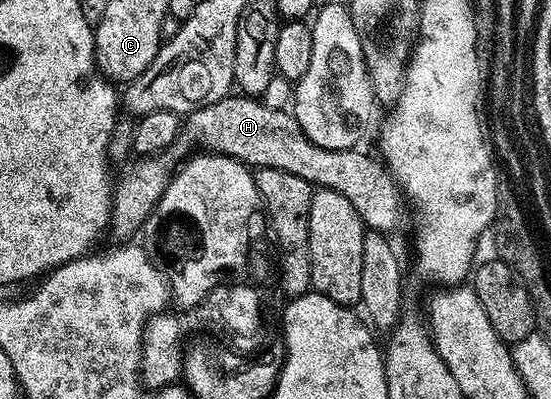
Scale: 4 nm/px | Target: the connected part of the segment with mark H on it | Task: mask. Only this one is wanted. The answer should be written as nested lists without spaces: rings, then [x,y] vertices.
[[[226,96],[215,104],[197,107],[184,119],[176,140],[166,150],[162,150],[160,154],[142,157],[122,178],[116,179],[111,234],[117,238],[125,238],[121,240],[132,239],[129,237],[144,227],[157,207],[157,202],[163,196],[179,163],[198,148],[236,158],[250,168],[271,166],[295,172],[297,176],[303,176],[303,180],[313,183],[314,187],[328,188],[347,196],[368,229],[390,232],[389,230],[400,228],[401,221],[405,218],[407,202],[396,178],[378,159],[377,163],[375,159],[368,158],[361,148],[328,150],[317,146],[309,141],[296,117],[288,109],[276,110],[273,106],[264,106],[261,100],[253,96],[233,97]]]

